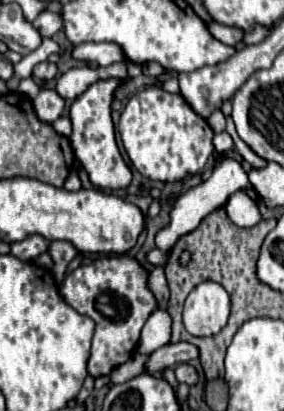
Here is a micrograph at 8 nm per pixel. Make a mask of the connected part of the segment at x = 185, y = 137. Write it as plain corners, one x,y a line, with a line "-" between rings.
149,87
139,91
137,95
133,95
123,113
121,113
121,121
119,121
119,133
125,145
125,151
133,163
133,167
147,179
151,181
163,181
163,183
175,183
175,181
183,181
187,175
195,175
201,173
203,167
207,165
209,157
213,155
215,147
213,147
213,129
209,127
209,123
199,117
189,103
181,97
181,95
173,95
167,93
161,87

